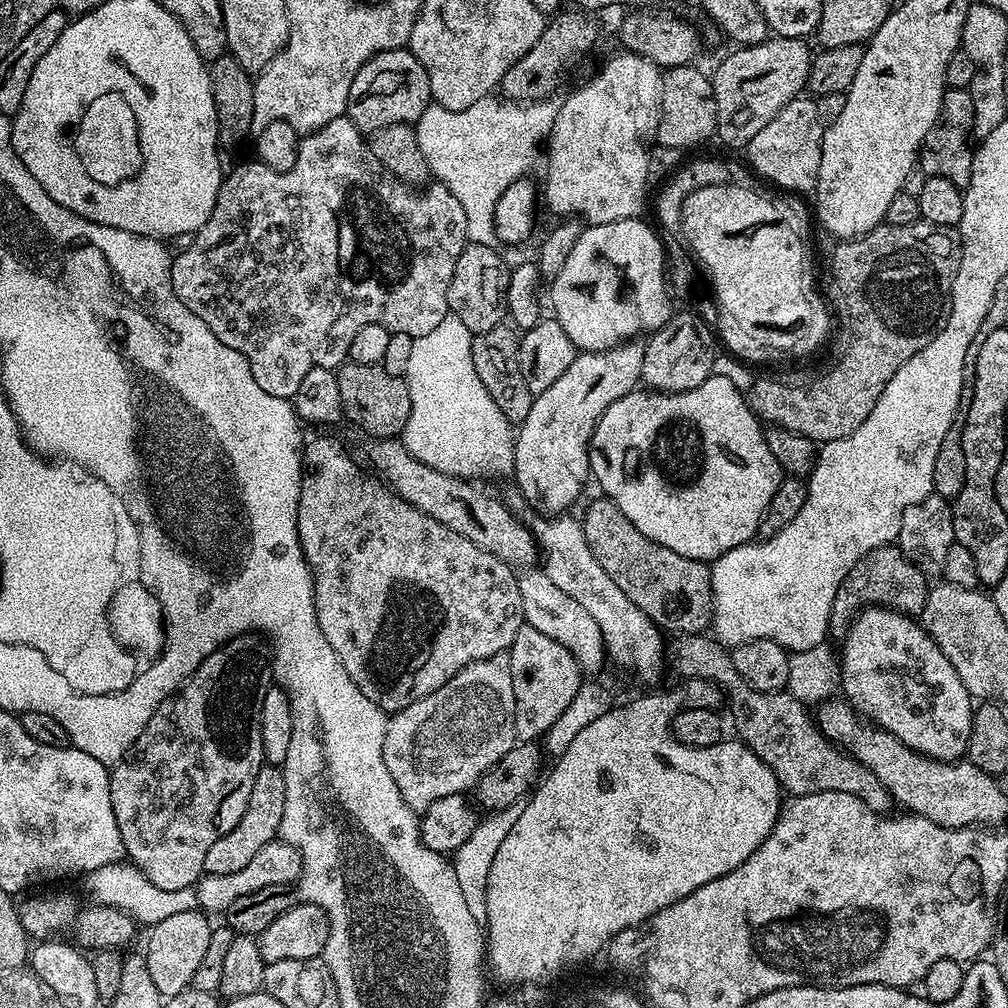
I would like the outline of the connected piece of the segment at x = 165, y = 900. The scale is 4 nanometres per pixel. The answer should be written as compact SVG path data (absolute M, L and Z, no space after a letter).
M131 862L104 864L98 870L87 873L86 880L88 880L88 892L92 895L91 899L95 901L95 903L114 906L118 910L130 914L132 919L140 926L144 926L144 924L145 926L151 926L162 922L162 918L171 918L173 914L190 912L197 907L196 894L192 888L178 890L177 892L158 890L158 886L154 886L154 882L150 882L150 878L146 878L146 874L142 874L142 870L138 870L135 864Z

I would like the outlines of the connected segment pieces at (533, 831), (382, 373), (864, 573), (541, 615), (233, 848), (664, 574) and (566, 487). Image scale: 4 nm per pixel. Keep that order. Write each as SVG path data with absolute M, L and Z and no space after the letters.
M689 676L679 681L680 688L673 692L660 692L657 696L640 696L629 704L613 706L598 722L586 726L570 746L560 756L555 757L552 773L545 775L535 785L534 791L527 797L526 803L520 808L518 822L506 834L502 846L498 846L498 854L494 854L494 862L490 865L490 878L486 886L486 968L496 980L506 986L547 985L556 980L564 972L564 967L572 968L583 960L591 958L595 952L603 953L608 943L618 933L627 928L635 928L643 924L654 914L666 910L666 906L674 906L682 898L694 894L698 886L706 886L706 882L714 882L714 878L722 878L730 874L774 830L774 822L780 813L782 789L776 776L753 752L739 739L725 738L719 744L705 748L691 748L678 742L672 733L672 717L684 708L703 708L721 703L722 693L717 684L705 680L703 676Z
M345 362L335 369L338 391L342 394L344 420L361 428L373 441L390 440L403 433L410 418L410 390L403 375L387 372L384 364Z
M892 544L870 550L855 564L850 574L846 574L842 586L838 586L838 594L834 598L828 619L829 633L833 637L836 635L836 638L843 638L856 613L869 606L883 606L913 618L919 617L930 587L930 581L924 577L924 572L921 565L905 558L899 547Z
M543 570L521 571L518 576L518 590L522 594L522 610L527 627L542 630L546 638L554 638L554 642L566 646L566 650L574 654L585 673L598 671L604 660L606 664L604 639L598 622L594 622L594 618L590 618L586 609L578 606L574 598L570 598L570 594L564 593L559 586L554 586L554 582L550 582Z
M265 764L258 770L258 775L254 777L254 790L250 790L250 802L246 806L246 814L238 818L238 826L230 830L230 834L222 834L214 846L210 846L210 851L206 853L204 870L207 874L235 874L237 870L242 870L242 866L248 865L266 846L266 842L277 839L282 826L282 810L286 810L286 778L283 767L275 764Z
M607 498L599 499L585 510L584 516L582 515L586 542L594 558L598 558L598 566L602 566L602 570L606 570L606 574L610 574L610 578L614 578L614 583L622 589L622 594L626 594L626 598L630 598L630 602L641 608L665 633L703 633L712 623L711 567L682 554L674 554L674 550L666 550L658 542L648 540L646 534L639 532L634 522L630 522L630 518L626 518L626 514L618 510L616 503Z
M625 342L605 352L580 352L574 362L570 362L566 374L558 378L558 382L552 383L547 390L542 390L542 394L534 397L530 414L526 414L514 436L516 457L512 470L521 494L528 499L530 507L540 511L537 513L545 517L559 516L567 513L571 509L568 507L579 498L584 488L584 479L587 481L590 476L588 444L592 441L596 423L609 406L618 402L618 398L637 391L641 383L643 357L644 344L640 342Z

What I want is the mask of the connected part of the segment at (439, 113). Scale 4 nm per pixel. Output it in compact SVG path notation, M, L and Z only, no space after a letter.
M495 95L484 96L474 106L466 106L466 110L446 110L433 102L414 125L429 173L458 198L466 214L468 239L482 246L497 243L495 207L498 200L508 186L525 179L539 160L541 163L542 149L554 130L561 105L556 98L527 102L496 99Z

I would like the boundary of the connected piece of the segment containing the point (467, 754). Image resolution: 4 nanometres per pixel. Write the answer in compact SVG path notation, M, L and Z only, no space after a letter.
M501 654L466 666L458 674L454 674L454 678L446 682L446 686L434 690L434 694L426 694L426 698L418 698L418 702L406 706L401 712L391 713L382 742L382 758L406 806L410 806L417 814L423 814L431 804L438 802L438 798L467 793L467 788L468 791L475 789L476 783L517 742L510 662L507 655Z

